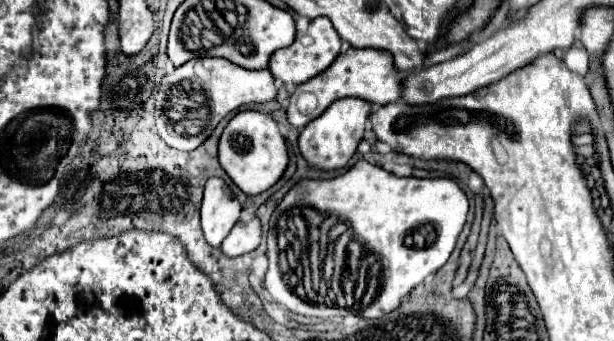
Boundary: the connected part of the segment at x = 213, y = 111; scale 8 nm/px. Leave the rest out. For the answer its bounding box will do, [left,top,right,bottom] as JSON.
[155,58,277,150]

